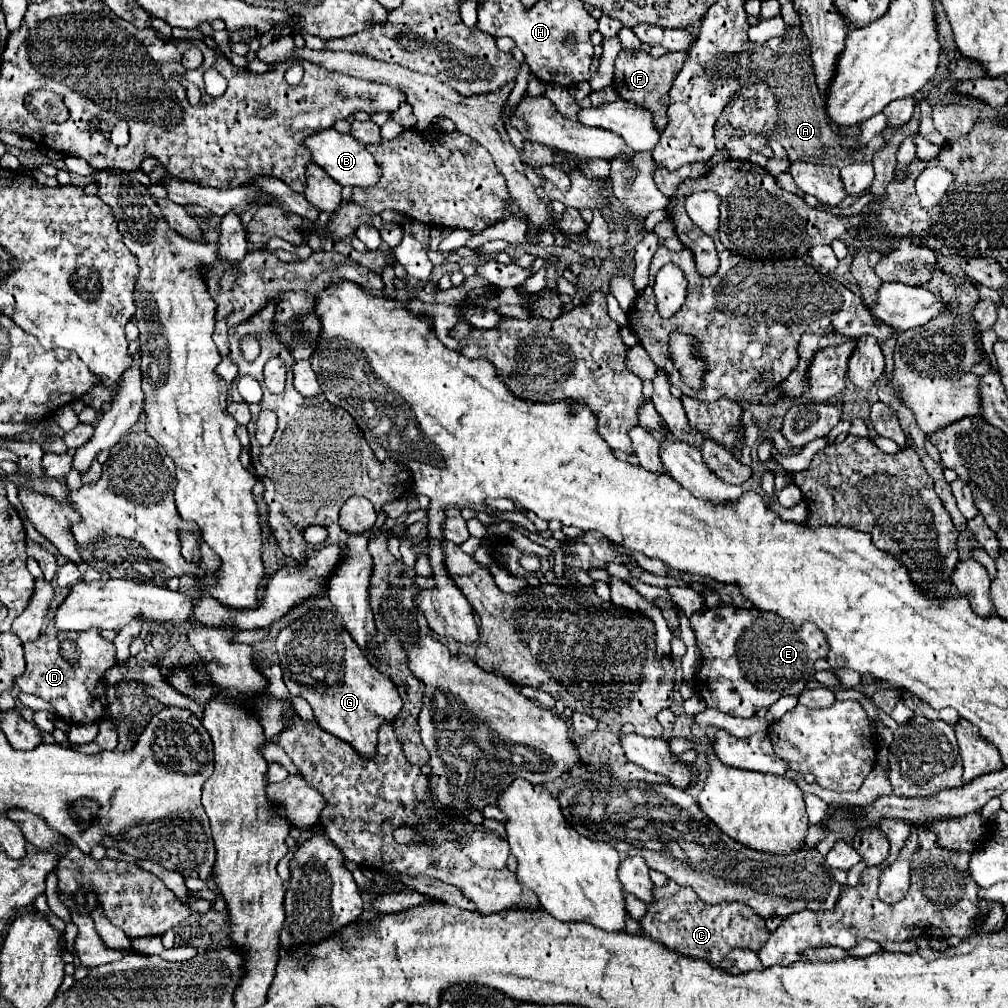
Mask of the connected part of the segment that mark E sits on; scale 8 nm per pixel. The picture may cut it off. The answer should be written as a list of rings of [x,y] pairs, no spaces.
[[[721,604],[705,612],[695,612],[689,618],[689,622],[703,654],[701,670],[695,676],[699,694],[703,696],[707,708],[717,708],[729,716],[751,718],[759,708],[771,706],[781,696],[787,694],[799,696],[805,690],[807,682],[815,676],[813,664],[819,658],[825,658],[829,652],[823,632],[819,630],[805,632],[805,626],[795,628],[789,620],[779,620],[779,616],[775,616],[773,612],[759,612],[757,608],[747,610],[731,604]]]

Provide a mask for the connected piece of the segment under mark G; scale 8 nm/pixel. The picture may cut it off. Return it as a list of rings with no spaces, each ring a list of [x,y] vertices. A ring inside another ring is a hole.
[[[335,610],[309,612],[307,616],[299,618],[295,624],[291,624],[279,632],[277,654],[281,660],[281,668],[283,668],[283,680],[289,688],[289,692],[293,696],[305,698],[311,704],[317,724],[325,732],[333,734],[335,738],[341,738],[343,742],[351,744],[363,760],[371,760],[377,752],[377,732],[379,732],[381,724],[395,722],[395,718],[399,716],[399,712],[403,708],[403,700],[399,698],[397,686],[387,676],[377,672],[369,664],[369,660],[363,656],[359,646],[351,640],[349,632],[343,628],[341,616]]]

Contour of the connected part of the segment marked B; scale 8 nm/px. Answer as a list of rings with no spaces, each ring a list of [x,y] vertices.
[[[329,128],[329,130],[323,130],[323,132],[309,136],[305,140],[305,144],[313,154],[313,162],[319,164],[341,186],[369,188],[375,182],[379,182],[379,178],[381,178],[381,168],[375,162],[375,158],[371,156],[371,152],[361,142],[357,142],[351,134],[341,134],[341,132],[335,132]]]

